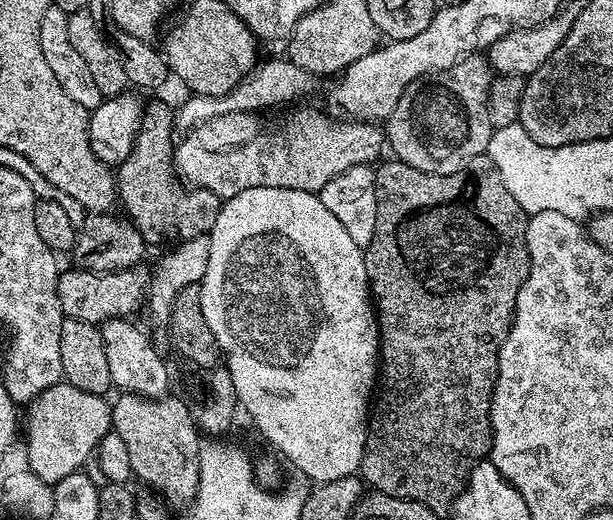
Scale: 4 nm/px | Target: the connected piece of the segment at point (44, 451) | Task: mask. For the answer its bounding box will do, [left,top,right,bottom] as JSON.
[26,381,112,485]

